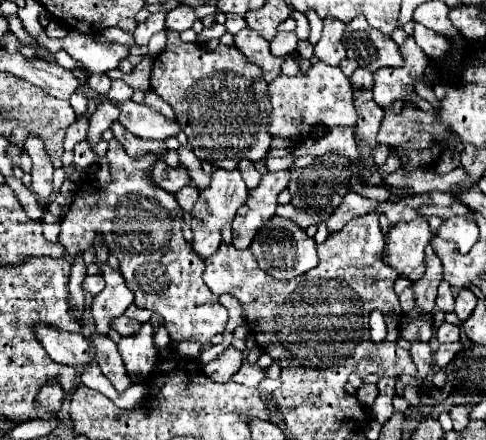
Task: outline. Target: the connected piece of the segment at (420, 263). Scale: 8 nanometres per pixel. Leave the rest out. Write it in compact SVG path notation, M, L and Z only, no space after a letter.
M423 217L415 221L401 221L387 233L387 251L383 261L387 261L401 277L411 281L421 279L425 273L425 245L431 239L431 229Z

